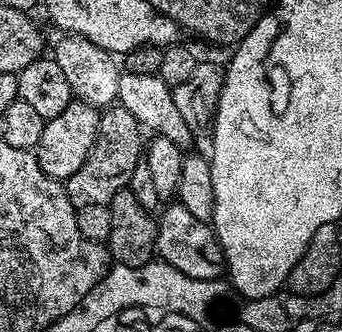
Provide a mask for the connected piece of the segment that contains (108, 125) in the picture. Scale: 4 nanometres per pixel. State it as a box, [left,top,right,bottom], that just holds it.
[65,104,145,208]

